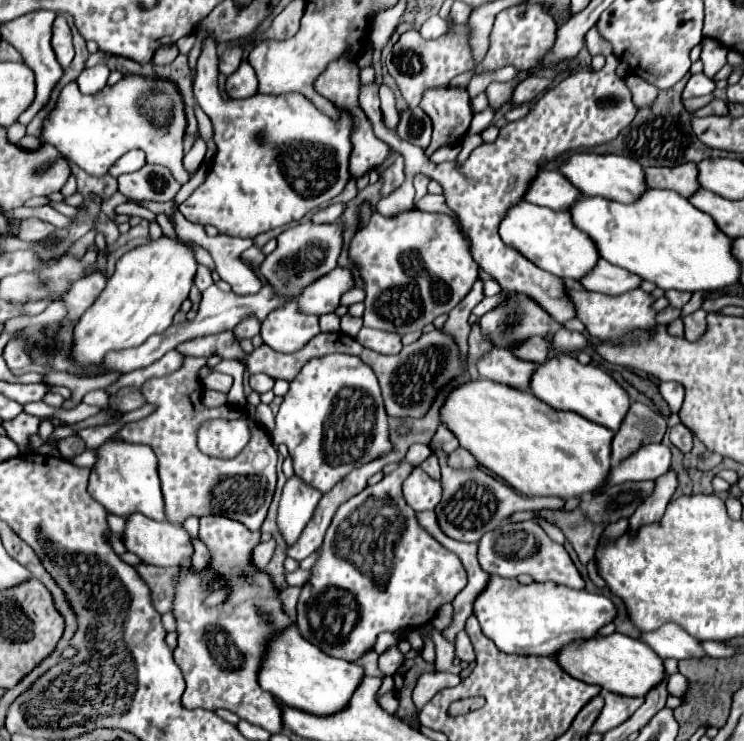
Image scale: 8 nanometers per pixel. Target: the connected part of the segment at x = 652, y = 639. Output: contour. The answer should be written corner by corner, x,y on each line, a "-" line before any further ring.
668,623
662,629
650,631
642,635
642,641
648,643
648,647
654,649
662,659
702,659
706,657
706,651
702,649
702,641
690,637
686,631
678,629
678,625

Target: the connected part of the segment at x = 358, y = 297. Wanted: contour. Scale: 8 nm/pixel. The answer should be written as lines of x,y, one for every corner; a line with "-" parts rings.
352,288
347,291
340,299
340,305
350,306
357,302
363,302
365,299
364,290
361,288

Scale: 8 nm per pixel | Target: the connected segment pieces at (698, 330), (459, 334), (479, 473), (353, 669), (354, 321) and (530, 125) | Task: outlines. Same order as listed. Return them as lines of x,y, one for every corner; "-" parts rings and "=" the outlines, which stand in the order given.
698,309
688,317
682,317
684,321
684,337
686,339
694,339
700,337
706,331
706,311
=
478,279
474,283
474,287
470,289
470,293
450,311
448,321
444,325
446,333
452,333
460,345
462,355
468,353
468,333
470,333
470,325
468,325
468,317
472,313
472,309
484,299
484,281
=
434,449
440,469
442,469
442,487
444,497
442,503
436,509
440,527
448,533
448,537
458,541
478,541
482,533
488,533
496,529
500,523
504,523
510,515
516,511
538,511
538,509
560,509
564,501
552,499
552,497
522,497
512,487
506,487
504,481
498,481
496,477
490,477
482,469
452,469
448,465
448,453
442,449
=
292,625
286,629
286,633
282,633
282,637
278,637
278,641
270,643
270,653
266,655
262,673
258,677
262,689
270,691
284,705
292,705
316,717
330,717
350,705
350,699
356,687
362,683
364,675
366,673
362,665
322,653
322,649
306,641
=
346,313
346,315
342,317
342,323
340,323
342,333
346,333
346,335
354,337
354,335
358,333
358,329
360,329
360,327
362,327
362,319
360,319
360,317
352,317
350,313
=
608,55
606,65
600,71
578,69
568,73
558,85
550,87
538,99
538,103
530,109
530,113
524,119
504,125
494,143
482,143
480,147
476,147
462,165
456,161
432,163
426,157
424,149
410,145
408,141
402,141
396,135
396,131
384,127
378,85
372,83
360,91
360,107
372,123
374,135
404,157
406,177
412,179
414,175
422,173
434,181
440,181
440,185
444,187
446,205
458,217
464,233
472,243
472,259
488,275
492,275
504,291
530,293
530,297
534,297
534,301
538,301
538,305
544,307
558,323
566,323
576,317
576,307
572,303
564,279
544,273
514,247
506,245
500,239
498,225
510,207
524,201
530,183
536,179
536,175
546,163
554,161
558,155
572,149
590,149
606,145
614,141
620,135
620,131
628,127
628,123
634,119
636,107
632,103
632,95
626,89
624,79
616,75
616,67
618,59
614,55

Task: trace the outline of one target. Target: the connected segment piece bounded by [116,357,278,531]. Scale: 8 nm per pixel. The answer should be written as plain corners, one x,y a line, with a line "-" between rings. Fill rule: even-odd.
186,357
182,367
172,375
148,379
142,385
142,395
148,403
156,403
158,409
140,421
124,425
116,437
128,443
144,443
154,449
158,457
158,473
162,481
168,521
182,523
188,515
224,515
244,523
250,531
260,531
274,495
274,465
278,459
278,451
274,449
270,435
262,427
254,427
250,445
234,459
216,459
204,455
198,449
196,435
204,421
240,417
238,407
222,405
216,409
206,409
200,403
202,387
196,379
196,371
204,365
206,359
202,357

